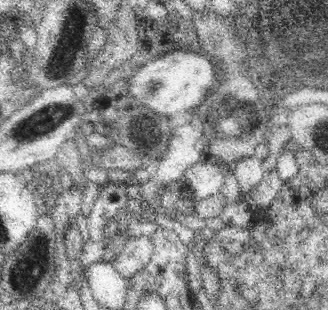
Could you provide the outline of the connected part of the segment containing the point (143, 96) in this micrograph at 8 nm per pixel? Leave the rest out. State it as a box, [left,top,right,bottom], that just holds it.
[129,51,220,119]

